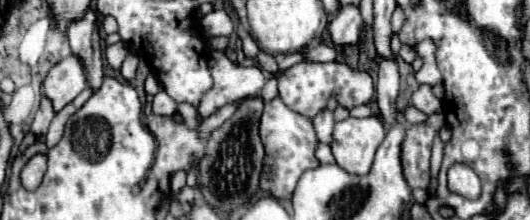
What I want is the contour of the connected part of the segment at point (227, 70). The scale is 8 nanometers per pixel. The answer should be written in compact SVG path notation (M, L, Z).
M211 50L209 52L209 68L213 76L213 88L205 94L199 106L199 114L203 118L217 112L219 106L233 102L243 96L259 94L265 86L267 78L259 66L237 66L233 64L223 52Z

